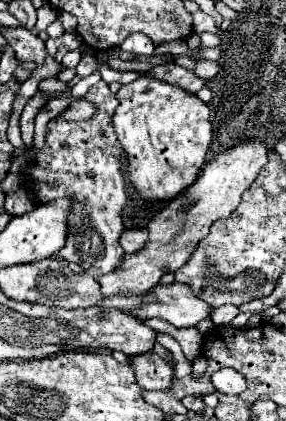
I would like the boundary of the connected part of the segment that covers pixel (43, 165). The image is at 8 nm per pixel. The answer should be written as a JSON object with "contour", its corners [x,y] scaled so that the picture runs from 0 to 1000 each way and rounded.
{"contour":[[[343,192],[329,207],[315,207],[294,235],[336,254],[322,283],[231,287],[224,273],[175,283],[161,297],[168,311],[154,349],[140,359],[119,349],[84,354],[98,392],[70,406],[70,416],[84,425],[84,449],[112,454],[133,482],[154,487],[224,468],[252,477],[231,577],[210,596],[196,596],[189,610],[266,625],[294,634],[329,663],[343,663],[350,653],[392,648],[434,610],[413,568],[434,544],[427,496],[441,482],[441,458],[420,387],[427,354],[392,306],[392,273],[413,254],[413,235],[364,192]]]}

